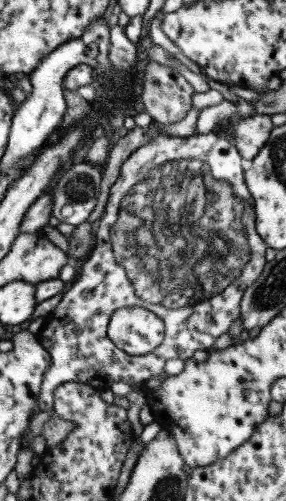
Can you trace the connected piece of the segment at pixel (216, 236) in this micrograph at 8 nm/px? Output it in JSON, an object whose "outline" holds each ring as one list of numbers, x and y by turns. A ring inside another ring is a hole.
{"outline":[[211,131,205,135,193,135,188,137,175,137,167,134,158,134,145,145,136,149,127,160,124,161,120,168,120,173,115,183,110,188,108,201,101,215,100,225,95,234,95,247,87,257,78,263,78,271,75,278,63,293,63,299,57,305,55,311,46,319,47,325,42,330,38,339,40,345,51,355,51,366,44,374,41,384,41,391,37,397,37,407,40,411,49,411,53,406,53,393,59,385,67,384,75,381,76,383,97,384,99,380,103,383,112,385,117,381,123,381,127,384,146,383,148,380,157,375,164,373,165,363,170,359,180,359,188,361,197,349,209,349,217,338,228,332,233,322,240,317,240,303,243,300,243,293,249,285,253,285,257,281,257,277,261,275,263,267,267,261,265,260,265,249,268,245,263,241,260,235,255,233,255,211,251,194,245,185,243,172,243,158,237,151,233,141,228,139,216,131],[140,307,155,313,161,317,165,323,164,341,156,346,143,351,135,351,134,353,125,353,122,349,118,349,114,342,108,337,108,326,117,309]]}

